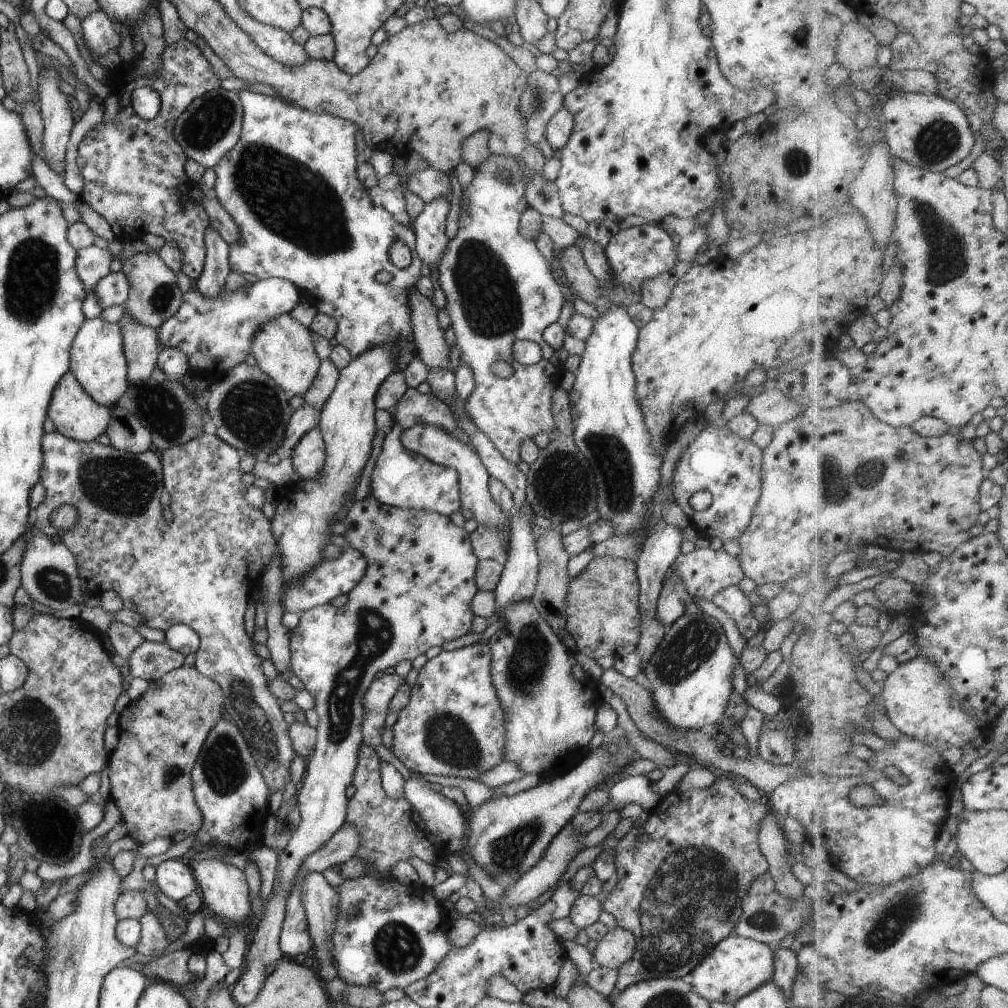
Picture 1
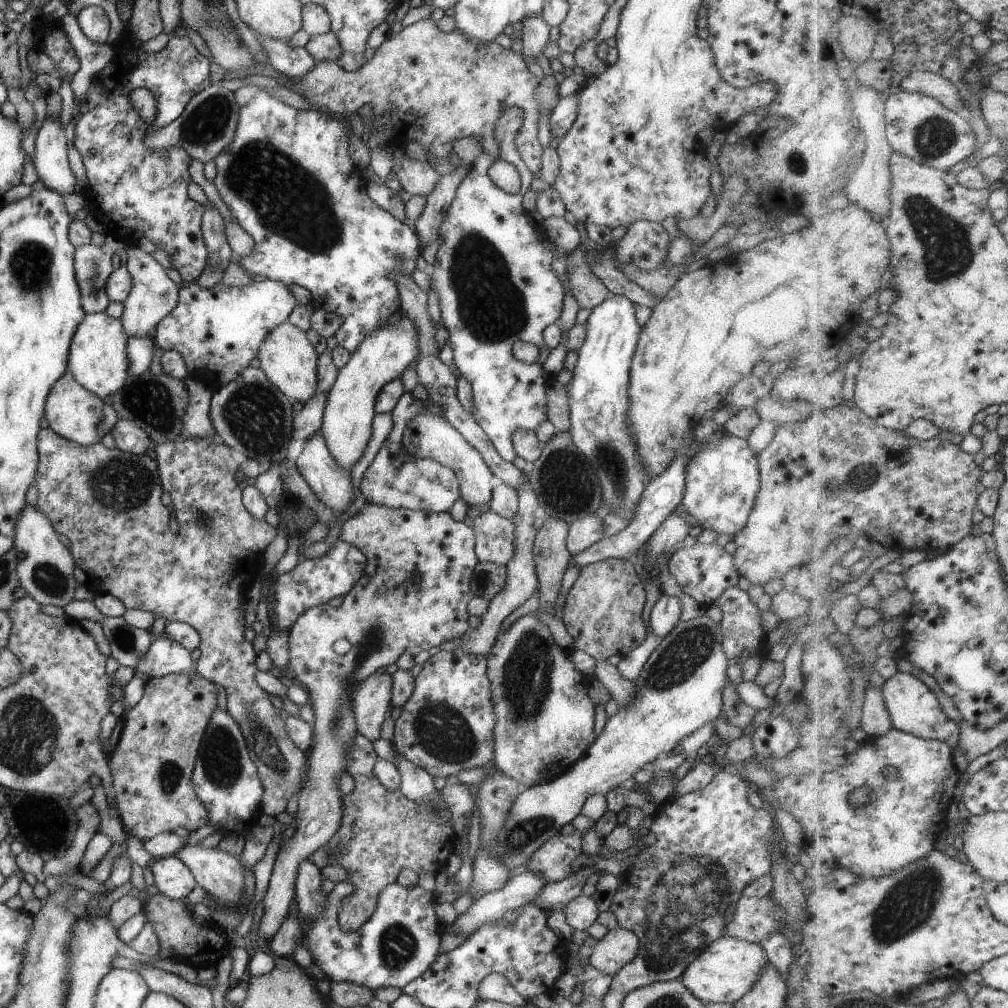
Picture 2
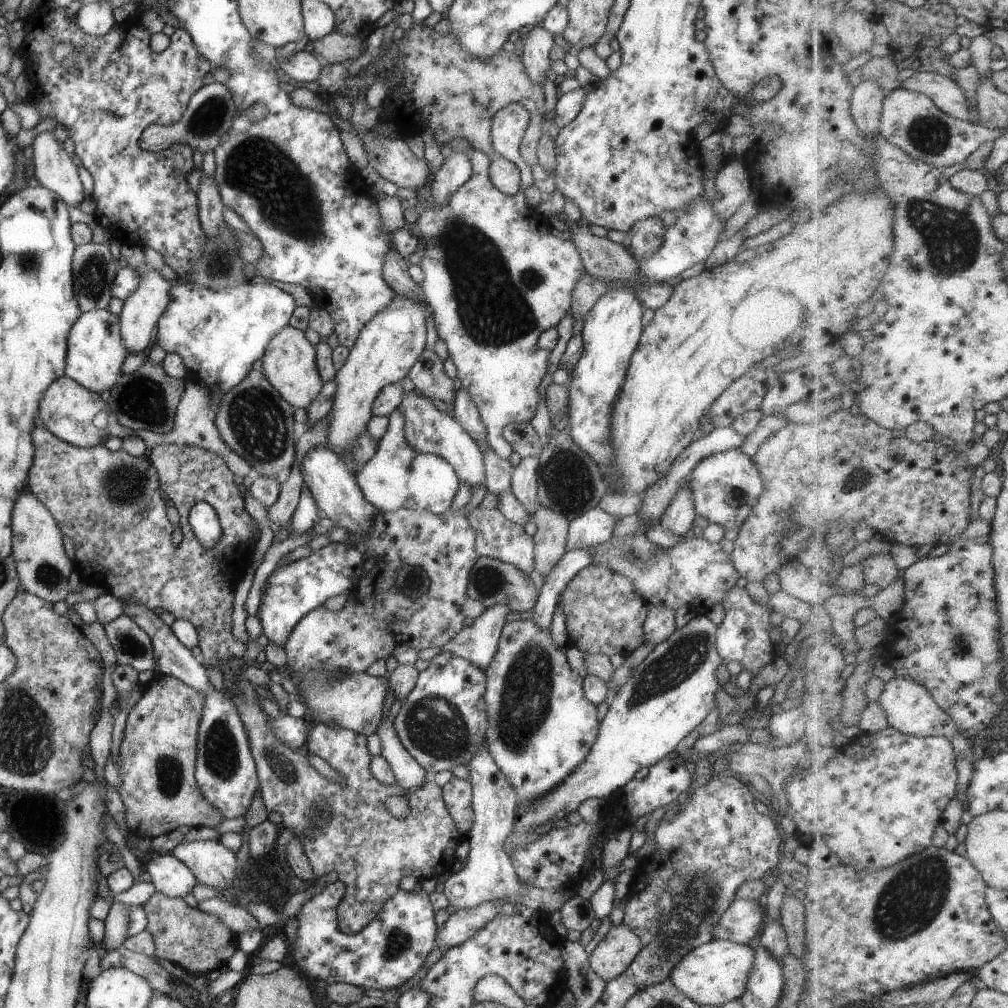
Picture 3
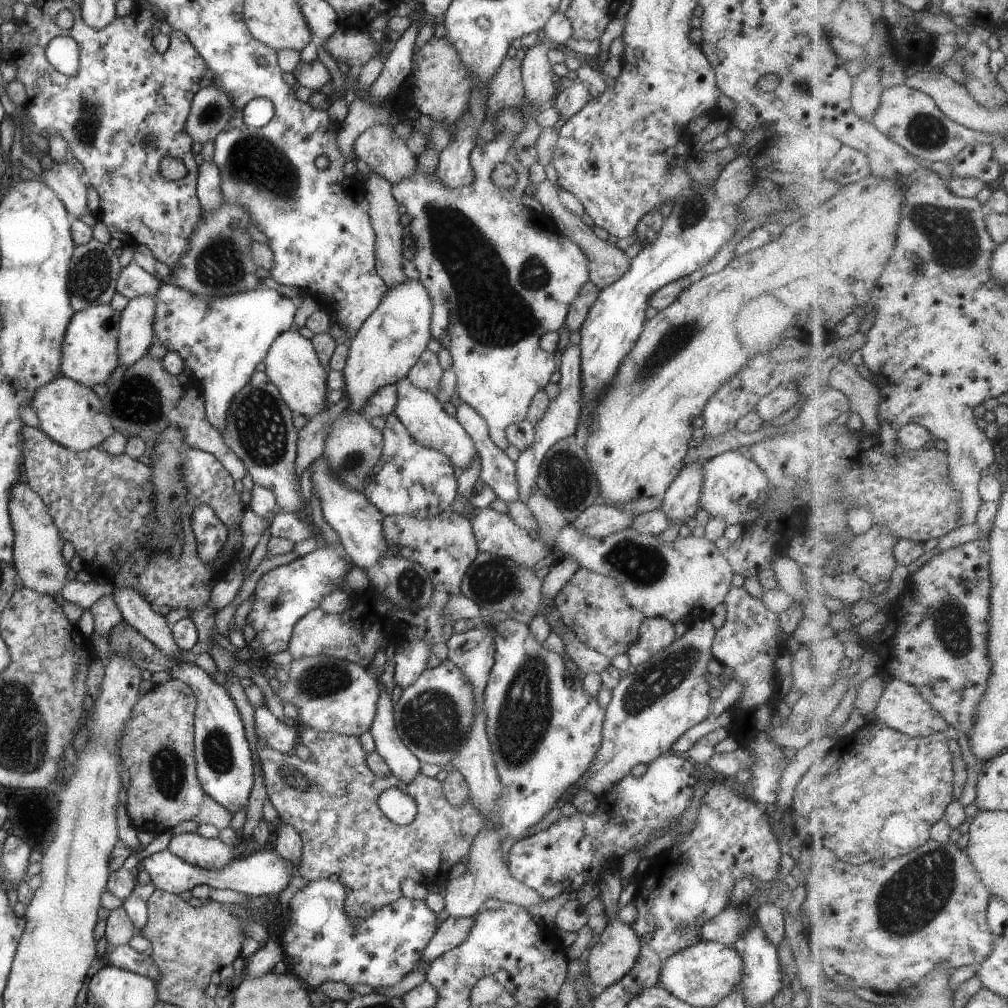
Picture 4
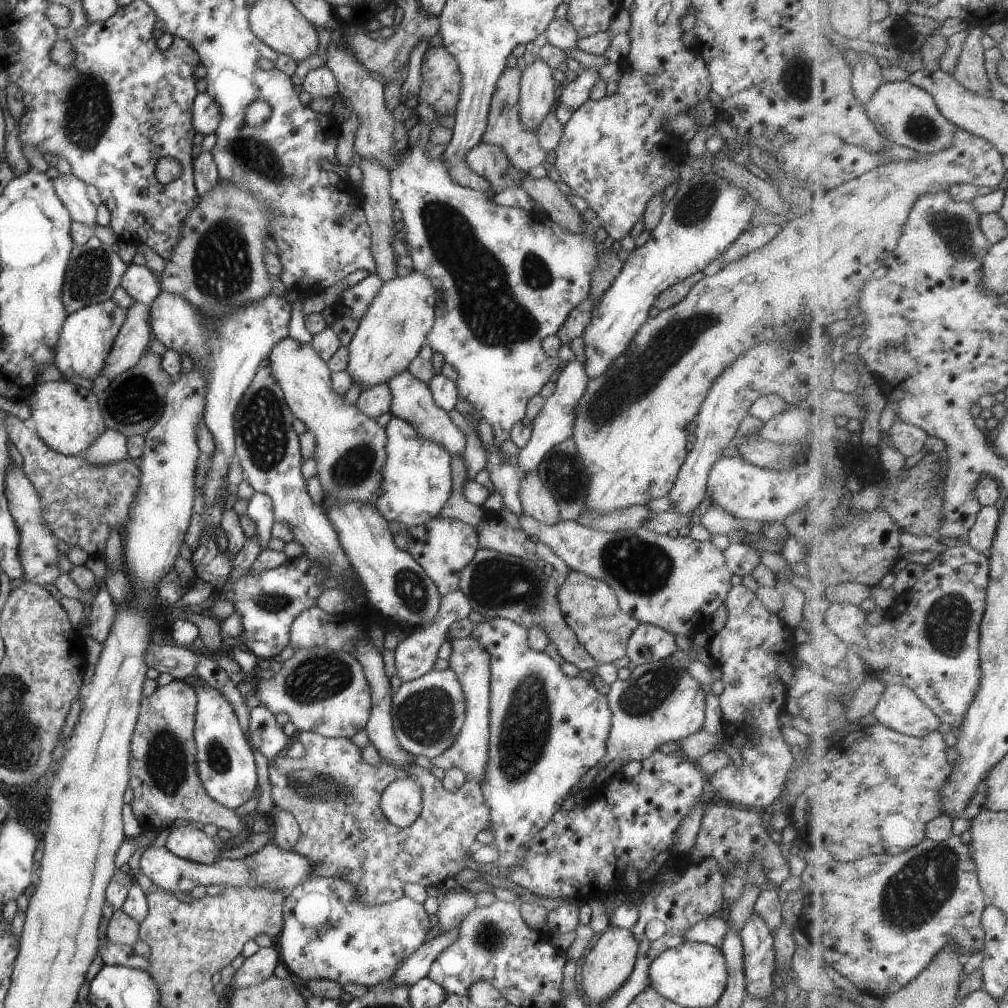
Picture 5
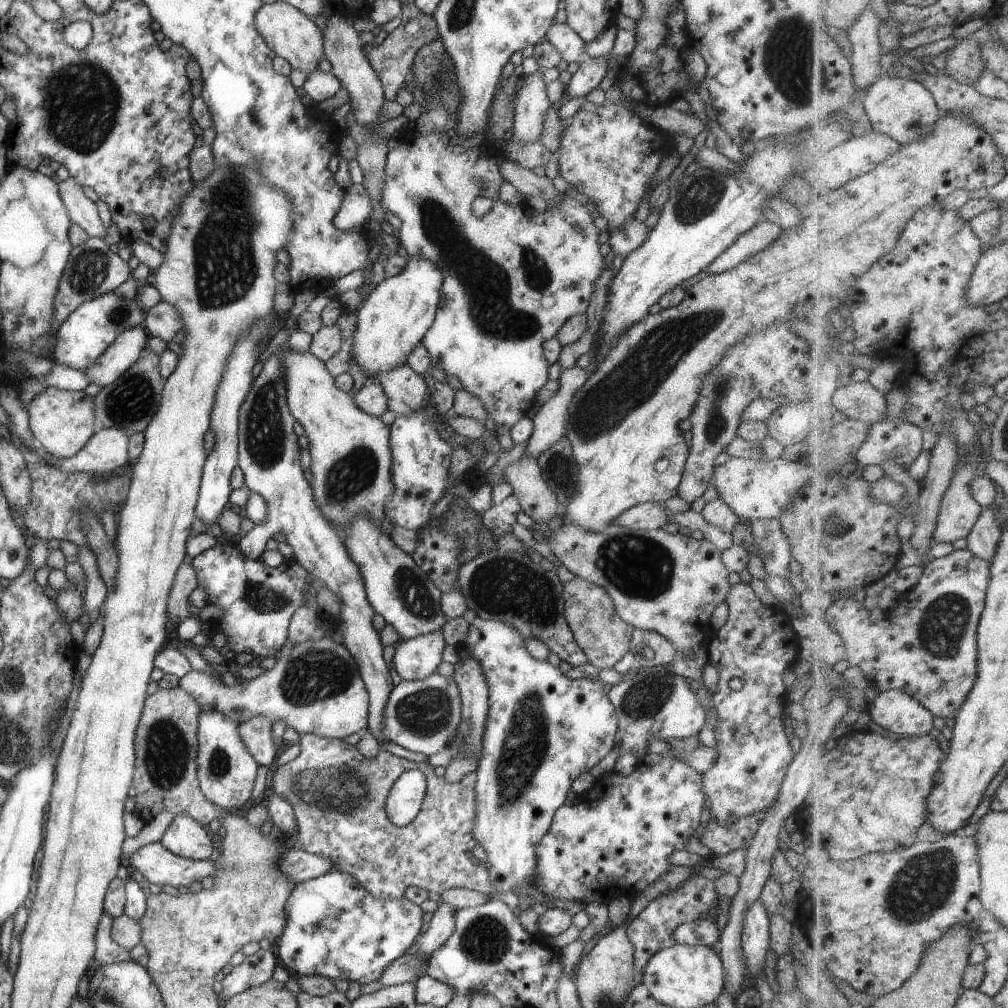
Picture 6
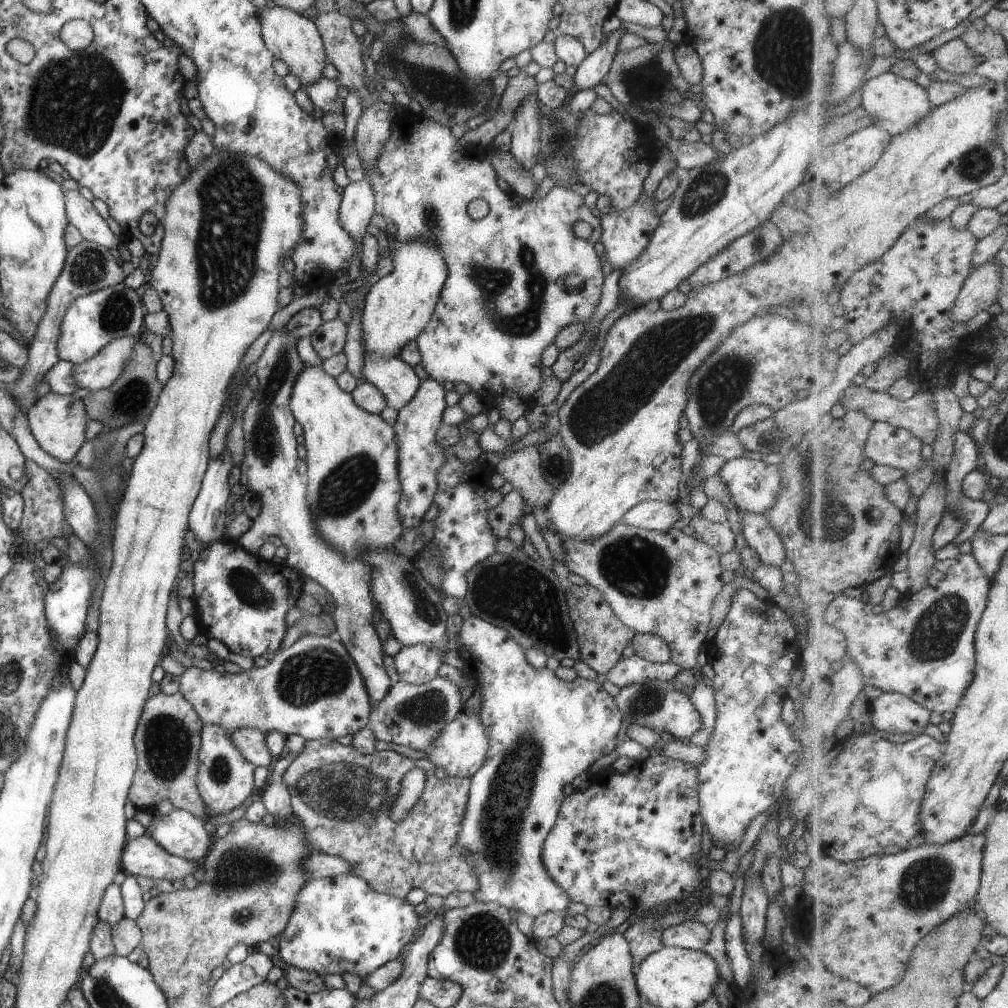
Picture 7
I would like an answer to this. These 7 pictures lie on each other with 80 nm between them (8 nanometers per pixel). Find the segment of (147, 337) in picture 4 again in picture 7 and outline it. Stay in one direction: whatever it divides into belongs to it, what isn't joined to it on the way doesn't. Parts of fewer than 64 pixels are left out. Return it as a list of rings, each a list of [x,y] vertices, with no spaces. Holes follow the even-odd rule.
[[[136,334],[113,340],[89,360],[74,365],[71,376],[75,386],[89,392],[108,388],[121,374],[131,348],[139,338]]]

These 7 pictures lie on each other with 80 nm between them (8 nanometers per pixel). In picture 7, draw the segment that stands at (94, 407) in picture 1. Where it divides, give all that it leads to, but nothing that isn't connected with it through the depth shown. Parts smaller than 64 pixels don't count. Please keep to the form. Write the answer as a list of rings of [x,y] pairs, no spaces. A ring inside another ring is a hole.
[[[49,392],[37,400],[27,410],[26,418],[31,436],[36,444],[47,452],[47,455],[63,464],[73,460],[73,456],[79,451],[85,440],[85,418],[83,401],[72,395],[59,395]]]

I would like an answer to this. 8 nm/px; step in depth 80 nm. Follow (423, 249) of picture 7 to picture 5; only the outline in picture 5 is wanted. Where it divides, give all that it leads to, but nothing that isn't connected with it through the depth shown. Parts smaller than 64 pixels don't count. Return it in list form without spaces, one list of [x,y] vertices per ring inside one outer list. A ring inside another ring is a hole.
[[[411,270],[409,274],[394,277],[392,280],[382,282],[381,287],[375,292],[375,298],[359,318],[359,325],[348,345],[348,364],[345,372],[351,376],[352,384],[357,384],[361,391],[371,386],[382,384],[395,376],[397,372],[405,370],[419,352],[419,348],[425,345],[425,336],[431,330],[435,319],[434,307],[436,304],[435,286],[429,275],[425,272]]]

